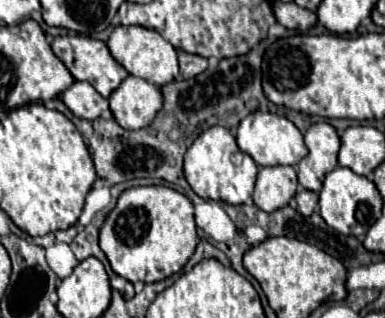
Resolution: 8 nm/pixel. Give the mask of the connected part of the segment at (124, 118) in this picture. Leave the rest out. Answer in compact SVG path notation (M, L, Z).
M128 75L118 89L108 97L110 111L120 127L142 129L148 127L162 107L160 87L144 81L142 77Z

